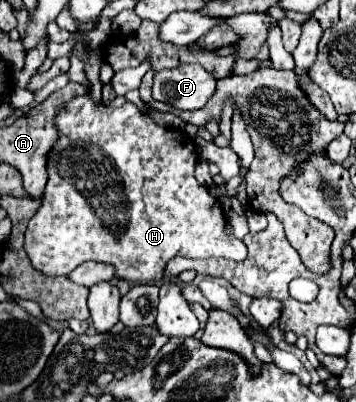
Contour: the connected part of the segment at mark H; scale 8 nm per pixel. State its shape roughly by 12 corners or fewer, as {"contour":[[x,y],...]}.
{"contour":[[59,106],[35,270],[243,260],[183,130]]}

